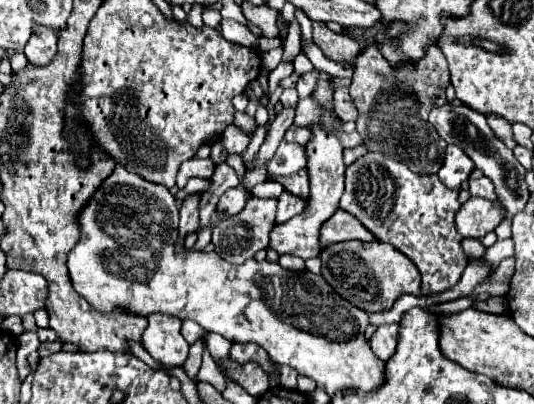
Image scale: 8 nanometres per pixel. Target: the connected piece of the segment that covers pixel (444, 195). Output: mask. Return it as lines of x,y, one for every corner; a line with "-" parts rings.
368,152
358,158
354,164
346,168
346,190
340,200
340,208
356,216
380,242
388,242
400,252
404,252
420,270
422,274
422,294
444,292
458,284
464,268
466,268
466,254
460,248
462,236
454,228
454,214
460,210
458,192
446,188
436,174
422,176
414,174
406,164
396,162
380,152

